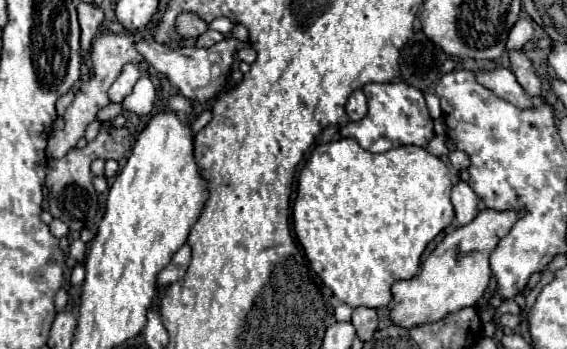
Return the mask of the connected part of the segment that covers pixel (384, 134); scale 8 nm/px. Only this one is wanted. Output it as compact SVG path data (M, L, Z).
M368 83L364 85L364 95L368 97L368 115L360 121L344 125L340 129L342 137L356 139L358 145L370 153L386 153L400 145L424 147L434 137L424 95L416 87L408 83Z

